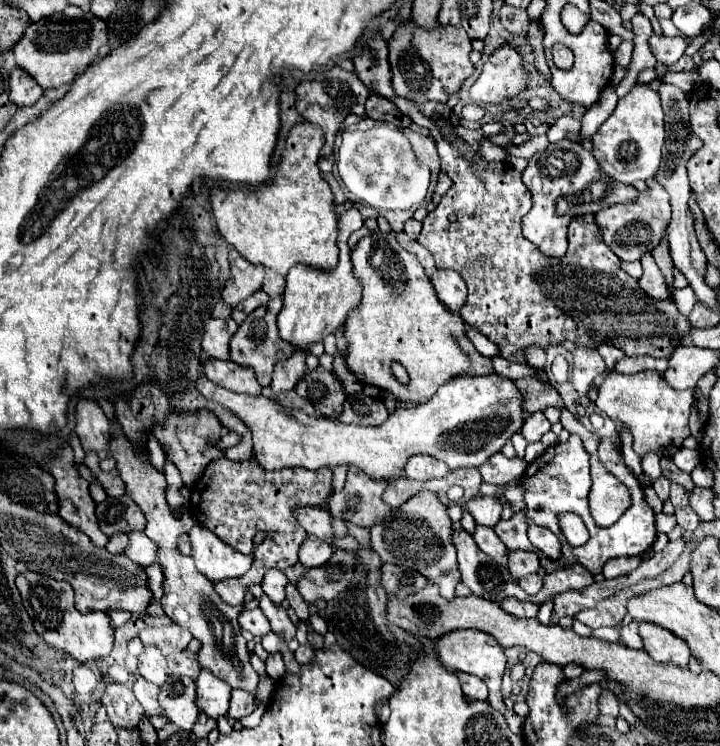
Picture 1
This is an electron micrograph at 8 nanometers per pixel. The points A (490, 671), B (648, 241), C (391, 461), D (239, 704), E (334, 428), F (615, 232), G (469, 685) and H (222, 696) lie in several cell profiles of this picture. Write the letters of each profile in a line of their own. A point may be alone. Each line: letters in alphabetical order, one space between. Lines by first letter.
A
B F
C E
D
G
H

